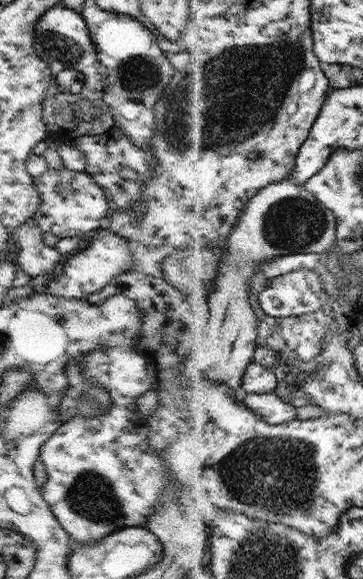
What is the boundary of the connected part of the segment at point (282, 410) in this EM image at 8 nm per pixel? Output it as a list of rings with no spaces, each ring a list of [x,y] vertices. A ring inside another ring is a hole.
[[[280,393],[243,395],[244,404],[255,410],[266,422],[278,425],[296,420],[296,407],[288,400],[282,400]]]

